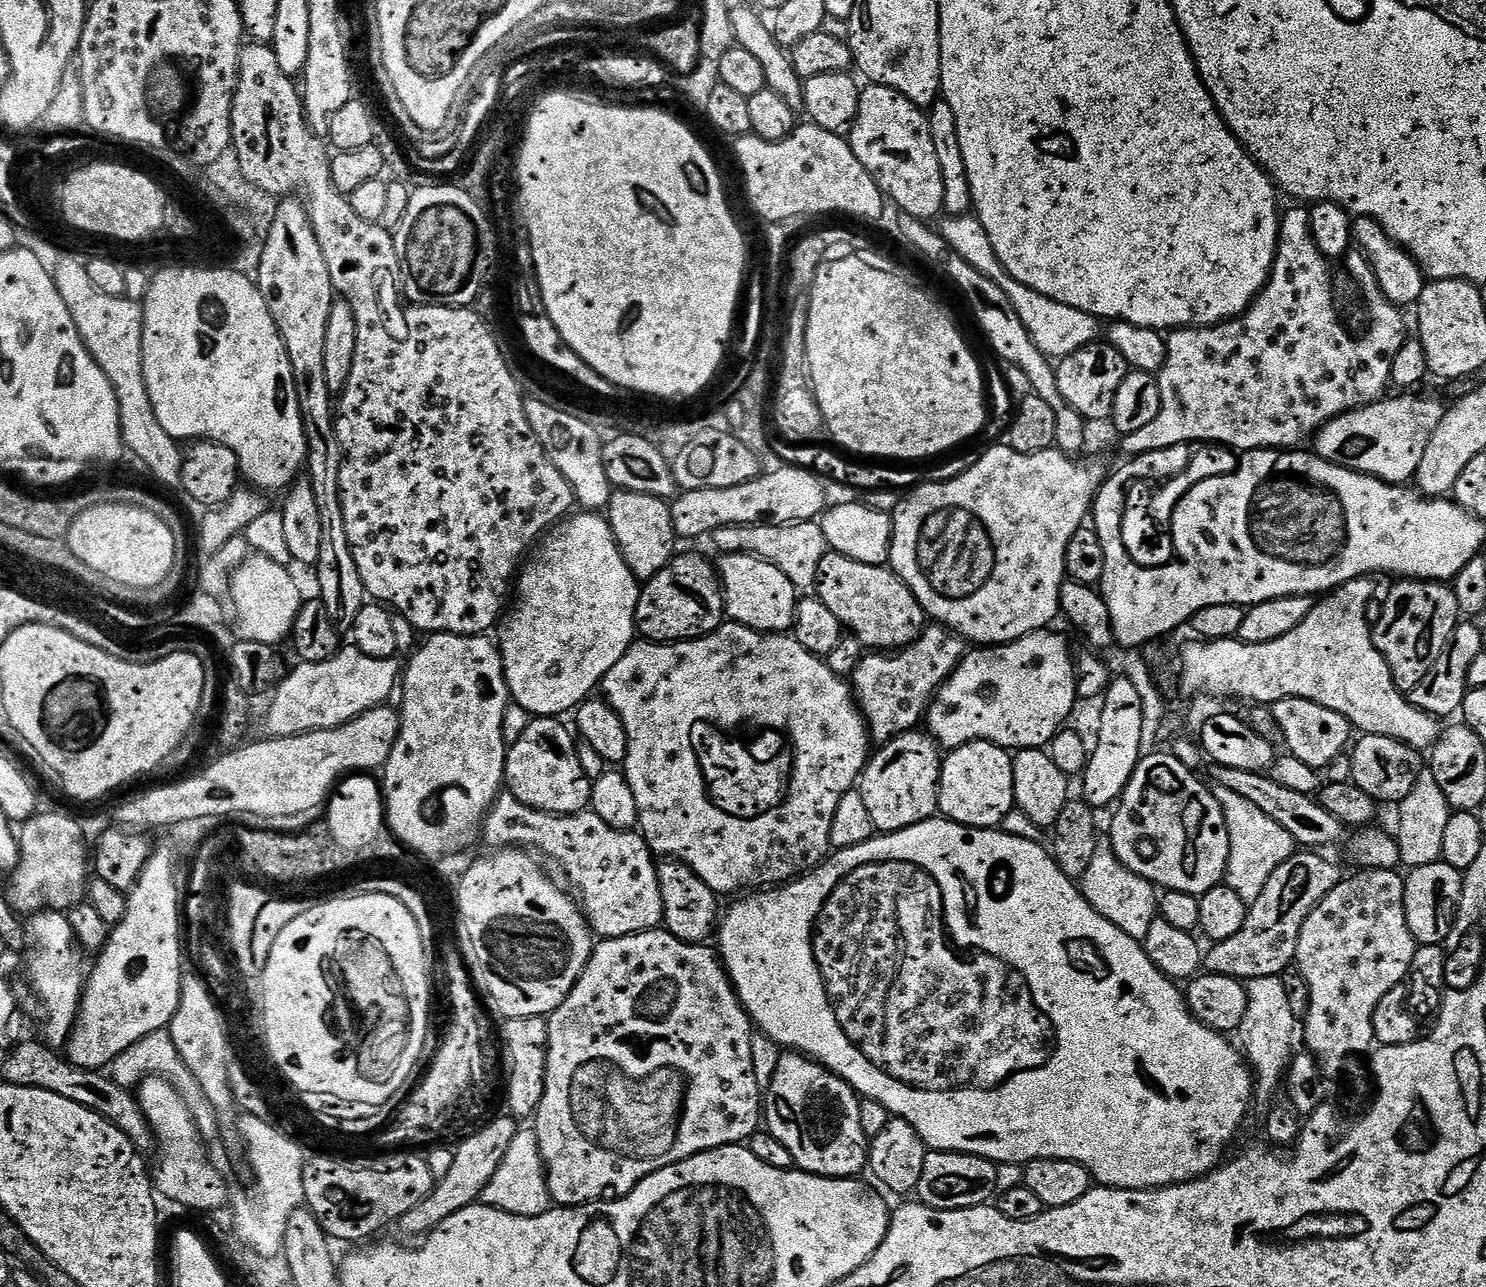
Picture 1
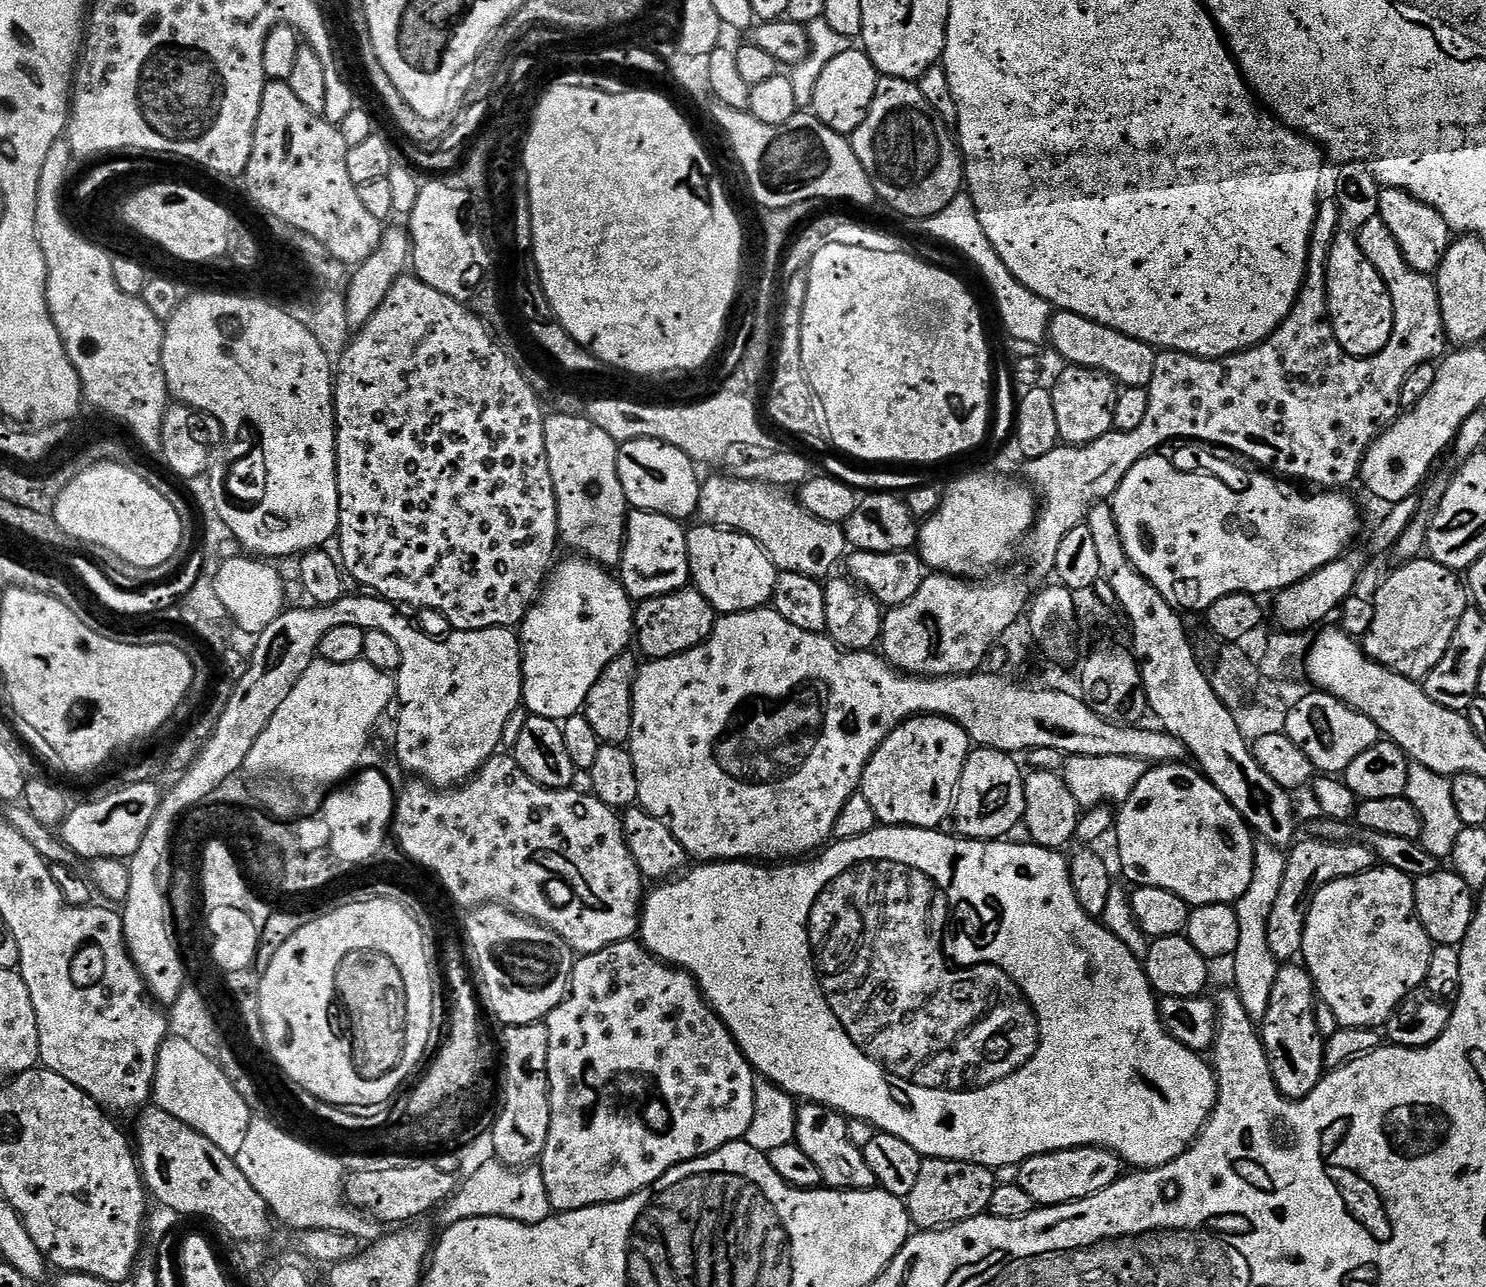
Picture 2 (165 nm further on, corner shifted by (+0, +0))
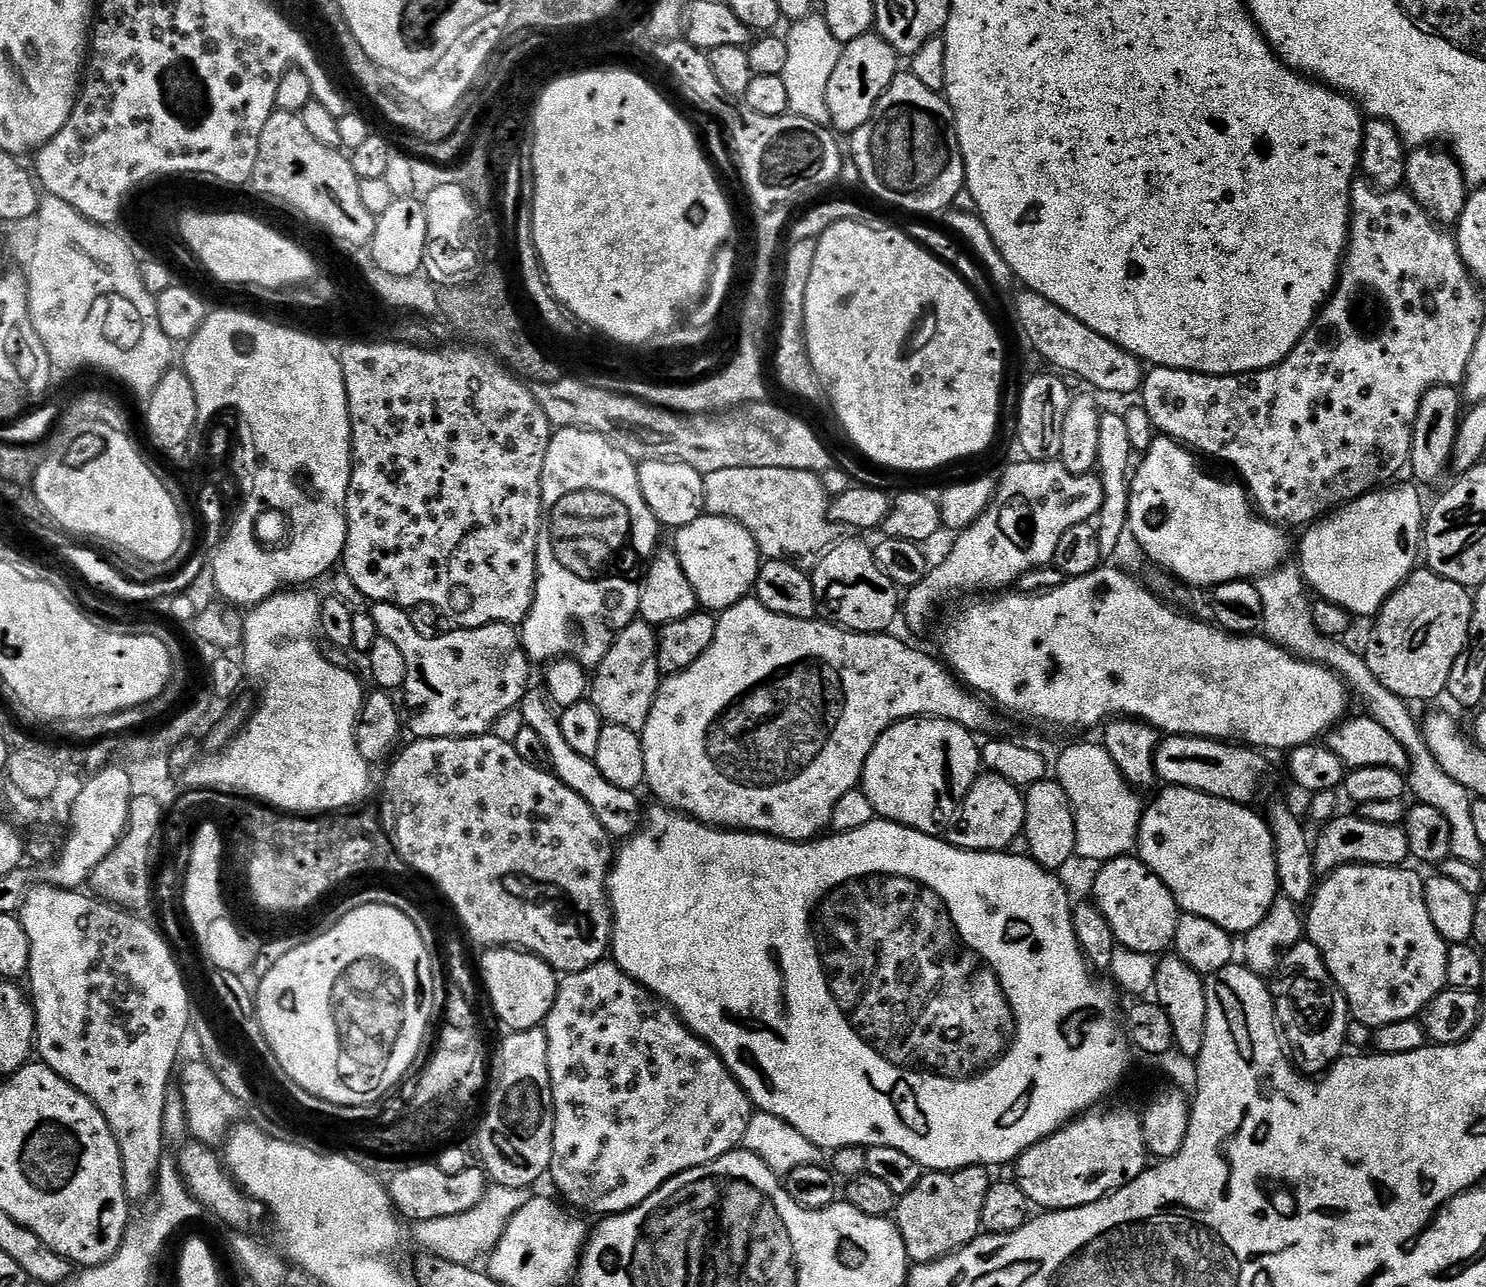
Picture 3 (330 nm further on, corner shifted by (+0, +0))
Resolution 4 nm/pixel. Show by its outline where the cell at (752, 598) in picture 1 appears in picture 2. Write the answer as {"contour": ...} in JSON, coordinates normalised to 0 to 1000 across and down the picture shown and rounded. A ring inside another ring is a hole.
{"contour":[[[477,407],[468,409],[462,411],[465,453],[474,462],[475,468],[485,477],[515,472],[522,462],[524,447],[515,427],[513,427],[507,418],[499,413],[479,410]]]}

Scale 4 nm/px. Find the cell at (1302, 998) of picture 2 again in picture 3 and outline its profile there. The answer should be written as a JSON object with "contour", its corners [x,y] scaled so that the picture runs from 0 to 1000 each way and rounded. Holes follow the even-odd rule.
{"contour":[[[876,729],[861,744],[861,749],[855,761],[859,794],[863,800],[868,823],[877,835],[888,837],[905,820],[908,793],[907,779],[903,769],[892,754],[887,735]]]}

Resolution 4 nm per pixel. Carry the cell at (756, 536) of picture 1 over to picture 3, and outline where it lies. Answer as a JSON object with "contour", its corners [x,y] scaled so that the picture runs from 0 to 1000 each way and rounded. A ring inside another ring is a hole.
{"contour":[[[492,364],[474,368],[474,397],[478,401],[491,402],[502,412],[510,424],[514,435],[531,435],[542,443],[546,443],[561,423],[567,413],[559,400],[559,386],[554,380],[552,371],[542,365],[524,365],[523,364]]]}

